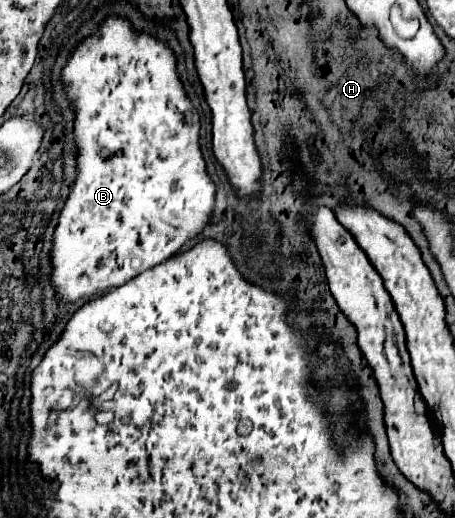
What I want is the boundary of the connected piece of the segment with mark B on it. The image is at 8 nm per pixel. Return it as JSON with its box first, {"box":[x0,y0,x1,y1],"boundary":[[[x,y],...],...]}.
{"box":[52,16,216,302],"boundary":[[[110,16],[100,24],[100,34],[86,40],[84,44],[80,44],[76,48],[76,52],[70,56],[70,60],[68,60],[64,72],[62,72],[62,82],[66,86],[68,100],[72,100],[74,106],[76,106],[74,136],[76,136],[76,146],[78,146],[78,178],[76,178],[76,184],[74,184],[70,196],[68,196],[68,202],[66,202],[62,214],[60,214],[60,222],[58,222],[56,232],[54,232],[52,286],[62,300],[76,302],[82,296],[92,296],[92,294],[104,292],[106,288],[118,288],[118,286],[126,284],[128,280],[142,274],[144,270],[148,270],[156,264],[162,264],[166,258],[176,254],[178,248],[182,248],[186,242],[196,240],[198,234],[202,232],[202,228],[208,224],[210,210],[214,206],[216,186],[206,172],[206,164],[204,164],[204,158],[202,158],[202,152],[200,152],[200,146],[198,146],[200,114],[196,112],[196,108],[188,100],[188,96],[186,96],[186,92],[184,92],[184,88],[178,80],[176,56],[166,44],[162,44],[156,38],[140,36],[138,32],[132,30],[128,20],[124,20],[120,16]]]}

